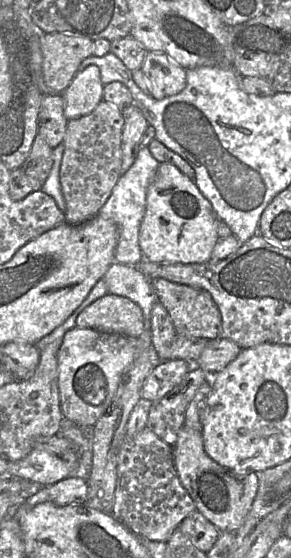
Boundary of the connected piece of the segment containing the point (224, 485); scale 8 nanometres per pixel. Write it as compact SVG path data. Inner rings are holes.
M182 426L173 448L174 465L183 487L193 499L196 510L220 532L236 533L242 526L256 497L258 473L236 473L213 461L205 452L202 431Z

